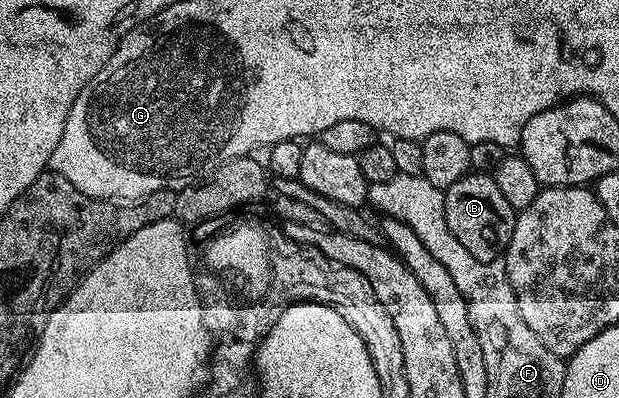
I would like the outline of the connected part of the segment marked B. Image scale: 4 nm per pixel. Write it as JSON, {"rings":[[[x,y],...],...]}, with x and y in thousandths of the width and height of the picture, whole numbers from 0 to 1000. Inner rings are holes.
{"rings":[[[750,450],[732,460],[717,482],[719,560],[725,560],[725,580],[732,580],[732,590],[738,590],[738,611],[745,611],[745,621],[751,621],[751,631],[758,631],[758,641],[764,641],[764,651],[805,656],[817,638],[822,601],[829,601],[829,570],[832,568],[835,530],[829,520],[822,520],[822,508],[816,503],[816,490],[809,490],[809,477],[803,472],[798,450],[787,450],[787,455],[761,452]]]}

